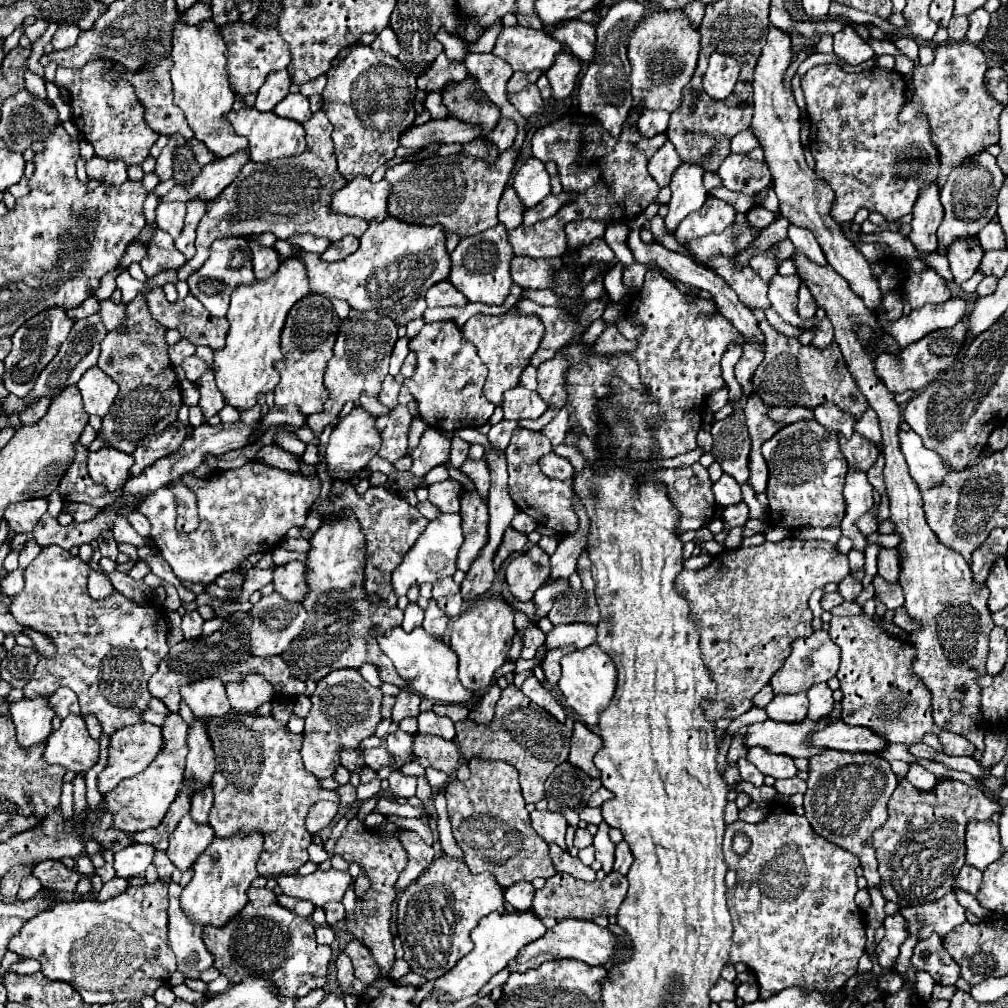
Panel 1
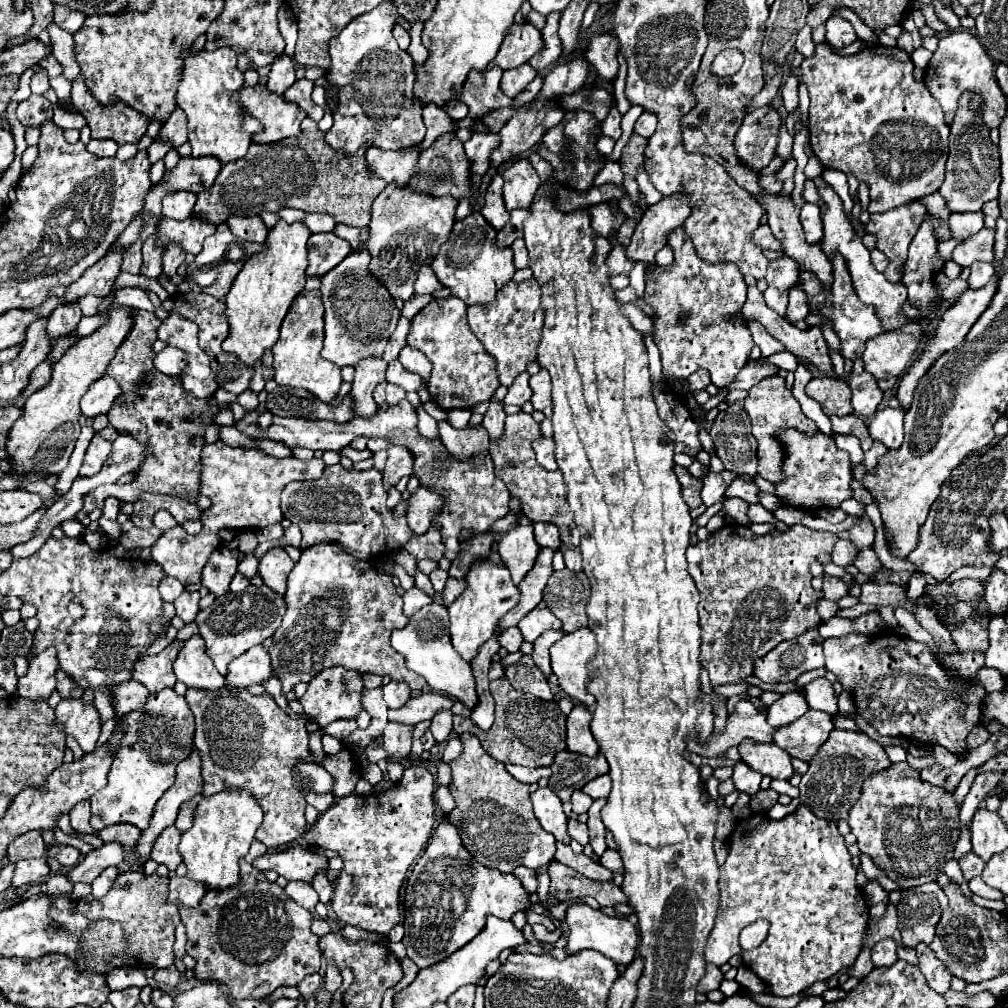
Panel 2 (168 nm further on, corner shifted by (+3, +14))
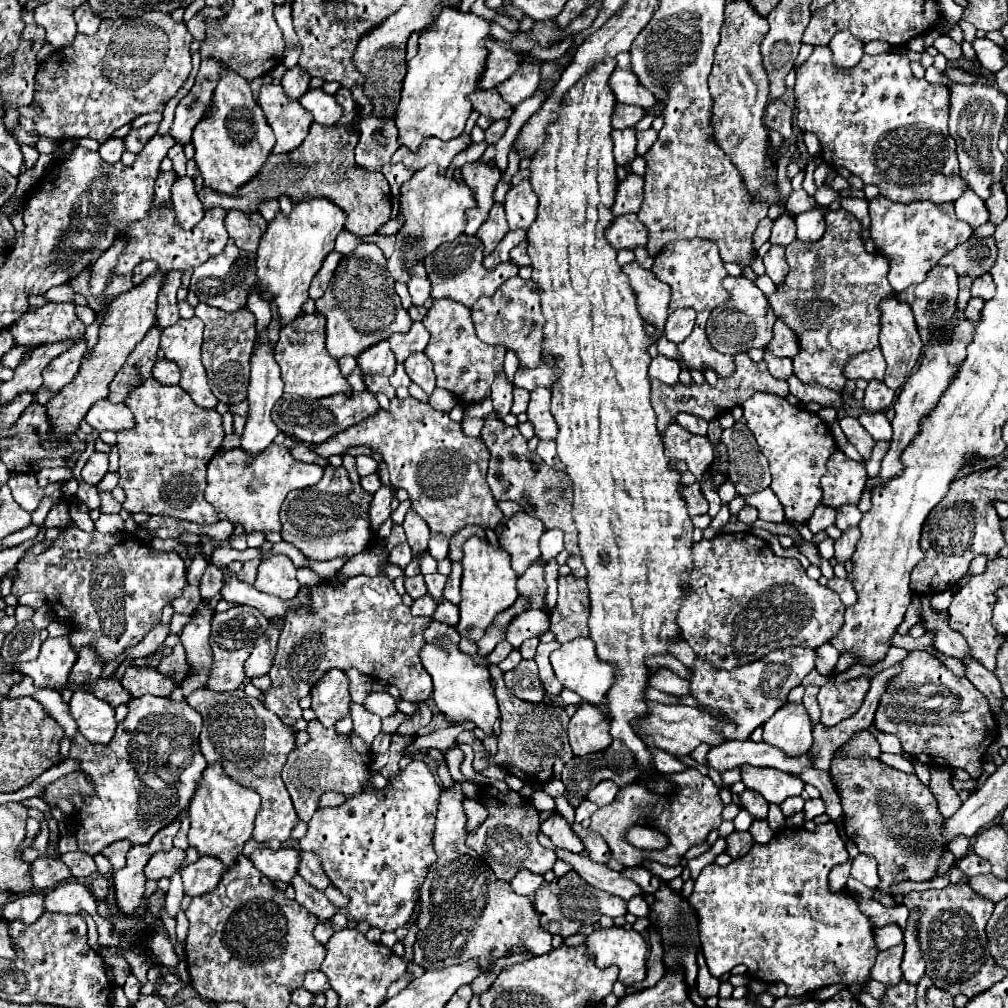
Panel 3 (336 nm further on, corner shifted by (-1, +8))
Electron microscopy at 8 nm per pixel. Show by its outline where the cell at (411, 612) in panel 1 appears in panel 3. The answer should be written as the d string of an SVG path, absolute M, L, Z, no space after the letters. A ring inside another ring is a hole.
M424 595L420 599L416 599L412 603L412 615L424 615L424 617L432 617L436 611L436 601L430 595Z

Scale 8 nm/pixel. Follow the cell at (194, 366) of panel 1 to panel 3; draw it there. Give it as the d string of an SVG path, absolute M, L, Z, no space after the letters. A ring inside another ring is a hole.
M158 359L152 369L152 375L156 381L160 381L164 385L178 385L180 367L170 359Z

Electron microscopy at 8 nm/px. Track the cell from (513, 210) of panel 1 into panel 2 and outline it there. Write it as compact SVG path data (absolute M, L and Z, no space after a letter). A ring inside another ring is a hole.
M496 173L494 177L492 177L492 183L490 183L490 187L486 189L486 195L484 195L484 207L482 207L482 215L484 215L484 219L496 229L496 231L500 231L504 225L506 225L506 221L508 221L508 217L510 217L510 213L506 211L506 207L504 207L504 201L502 201L502 175L500 173Z

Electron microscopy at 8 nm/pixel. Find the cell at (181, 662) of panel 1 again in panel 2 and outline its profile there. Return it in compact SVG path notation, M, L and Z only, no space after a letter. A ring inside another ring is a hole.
M172 641L162 653L154 657L140 657L138 661L134 661L132 679L142 683L150 693L162 691L166 687L174 687L176 675L172 671L172 663L180 649L182 649L182 641Z

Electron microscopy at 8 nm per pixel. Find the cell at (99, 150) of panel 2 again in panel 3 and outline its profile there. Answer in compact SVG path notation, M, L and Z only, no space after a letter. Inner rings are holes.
M108 139L106 143L100 145L98 153L100 153L100 157L102 157L106 163L116 163L116 161L120 161L120 157L122 157L122 153L124 153L122 139Z

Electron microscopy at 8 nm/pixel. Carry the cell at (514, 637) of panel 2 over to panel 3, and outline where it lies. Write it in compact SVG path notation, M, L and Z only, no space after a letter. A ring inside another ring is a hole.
M500 641L500 643L496 645L496 649L488 655L488 661L494 663L494 665L498 665L500 661L504 661L504 659L510 655L512 649L514 649L514 647L512 647L508 641Z

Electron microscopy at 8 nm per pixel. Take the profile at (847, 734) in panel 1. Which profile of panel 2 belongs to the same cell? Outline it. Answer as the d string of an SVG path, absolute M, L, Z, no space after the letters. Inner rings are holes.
M810 709L802 719L794 721L794 725L786 729L778 729L772 737L772 743L784 749L790 757L796 757L804 763L816 755L818 747L826 741L834 723L830 721L828 713Z

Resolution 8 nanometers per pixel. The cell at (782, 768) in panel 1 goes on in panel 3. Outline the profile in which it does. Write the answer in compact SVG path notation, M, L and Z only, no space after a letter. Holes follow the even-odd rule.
M742 767L742 783L758 791L768 803L780 805L786 797L796 797L802 793L804 783L792 773L784 773L770 767Z

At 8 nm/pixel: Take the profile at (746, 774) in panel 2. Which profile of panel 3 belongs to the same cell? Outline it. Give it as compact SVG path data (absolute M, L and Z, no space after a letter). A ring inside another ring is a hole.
M744 789L744 791L740 793L740 801L742 801L742 807L748 809L756 819L766 817L766 813L768 813L768 803L766 803L766 799L762 799L762 795L758 795L756 791Z

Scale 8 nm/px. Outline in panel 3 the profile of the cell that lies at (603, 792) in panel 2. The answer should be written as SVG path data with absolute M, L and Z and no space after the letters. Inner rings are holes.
M602 781L602 783L598 783L598 785L586 795L586 799L590 799L592 803L596 803L598 807L604 807L604 805L608 805L608 803L614 801L616 793L618 793L618 785L616 785L616 783Z

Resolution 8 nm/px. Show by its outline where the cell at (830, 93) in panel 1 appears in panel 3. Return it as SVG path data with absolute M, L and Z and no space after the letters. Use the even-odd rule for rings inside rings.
M820 45L814 47L812 55L798 67L796 73L796 85L794 85L794 95L798 99L798 127L802 131L812 131L816 133L816 137L820 139L822 151L820 157L834 169L848 169L852 175L860 177L864 183L872 183L880 189L880 195L884 195L890 201L896 203L912 203L912 201L932 201L932 203L946 203L946 201L956 201L962 195L962 179L960 179L960 171L958 171L958 159L956 159L956 145L954 139L948 133L948 109L950 109L950 97L948 97L948 89L944 85L932 85L926 79L916 79L912 75L910 69L910 61L904 53L898 51L888 51L882 55L864 55L860 59L858 65L850 67L850 69L842 69L838 65L834 65L832 61L832 51L828 45Z

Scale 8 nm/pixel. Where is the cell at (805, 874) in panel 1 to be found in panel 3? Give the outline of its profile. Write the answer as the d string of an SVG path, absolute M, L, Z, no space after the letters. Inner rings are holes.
M830 821L816 825L814 831L784 829L766 845L754 843L744 857L726 867L704 867L694 883L690 905L700 917L702 953L710 973L720 977L744 963L754 979L764 983L782 981L788 987L788 997L800 997L834 983L846 983L844 987L864 985L878 955L872 925L846 889L832 893L828 885L830 871L846 861L848 851L836 831L836 823Z

